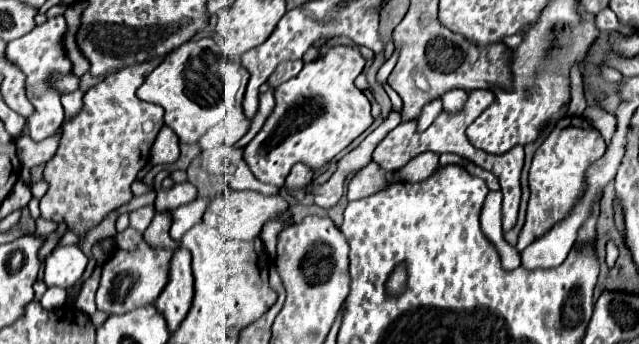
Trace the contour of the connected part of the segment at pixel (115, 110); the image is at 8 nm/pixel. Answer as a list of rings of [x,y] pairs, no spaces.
[[[165,56],[151,62],[147,60],[147,64],[135,64],[135,68],[123,68],[123,72],[115,72],[115,76],[107,76],[85,94],[79,114],[61,124],[57,154],[45,164],[45,180],[49,184],[47,194],[41,198],[41,216],[45,220],[55,220],[57,224],[65,222],[75,234],[85,238],[87,232],[109,212],[129,204],[135,174],[149,162],[149,150],[163,126],[163,108],[139,100],[135,92],[143,84],[145,76],[163,60]]]

